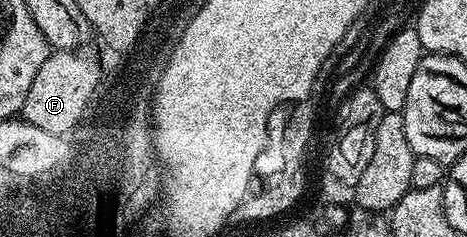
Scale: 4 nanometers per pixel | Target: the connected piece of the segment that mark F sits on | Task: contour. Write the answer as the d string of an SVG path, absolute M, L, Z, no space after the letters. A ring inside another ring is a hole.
M59 50L50 53L44 64L40 64L40 72L36 72L36 80L32 80L32 88L28 88L28 96L20 111L23 119L46 132L61 136L70 134L69 130L81 120L98 86L97 64L80 53Z

